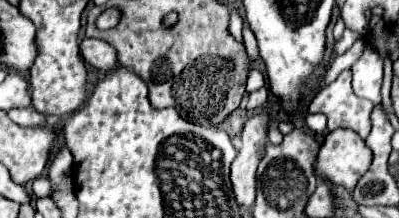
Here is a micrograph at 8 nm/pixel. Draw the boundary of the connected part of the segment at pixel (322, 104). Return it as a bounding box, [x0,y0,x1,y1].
[309,71,373,139]

